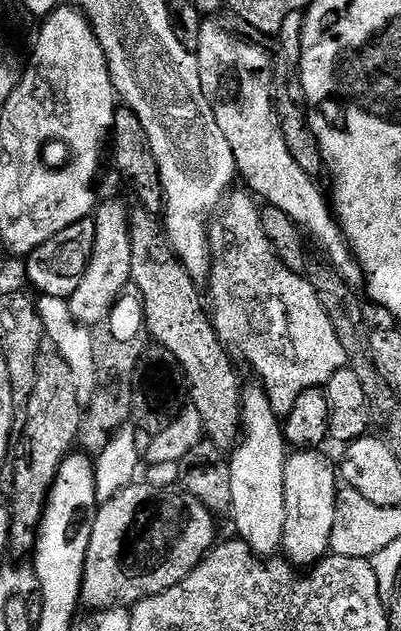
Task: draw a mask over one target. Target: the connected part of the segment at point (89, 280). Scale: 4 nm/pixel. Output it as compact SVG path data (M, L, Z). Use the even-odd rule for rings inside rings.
M112 199L95 208L94 218L94 253L88 262L88 268L84 274L84 280L74 289L72 298L68 300L70 313L79 323L85 327L95 328L95 323L103 324L107 320L113 307L125 294L132 278L132 258L130 257L130 233L132 232L132 220L129 208L124 208L118 200Z

